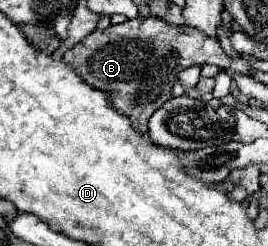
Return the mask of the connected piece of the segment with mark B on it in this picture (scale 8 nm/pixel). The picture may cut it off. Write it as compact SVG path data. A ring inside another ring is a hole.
M156 17L128 19L120 25L108 25L104 31L94 29L64 53L64 61L70 63L90 87L106 91L112 107L130 117L134 129L142 133L148 131L150 115L172 97L172 87L178 81L176 75L190 65L214 63L242 75L252 71L252 65L244 61L242 55L234 59L228 57L214 37L194 27L174 27Z

